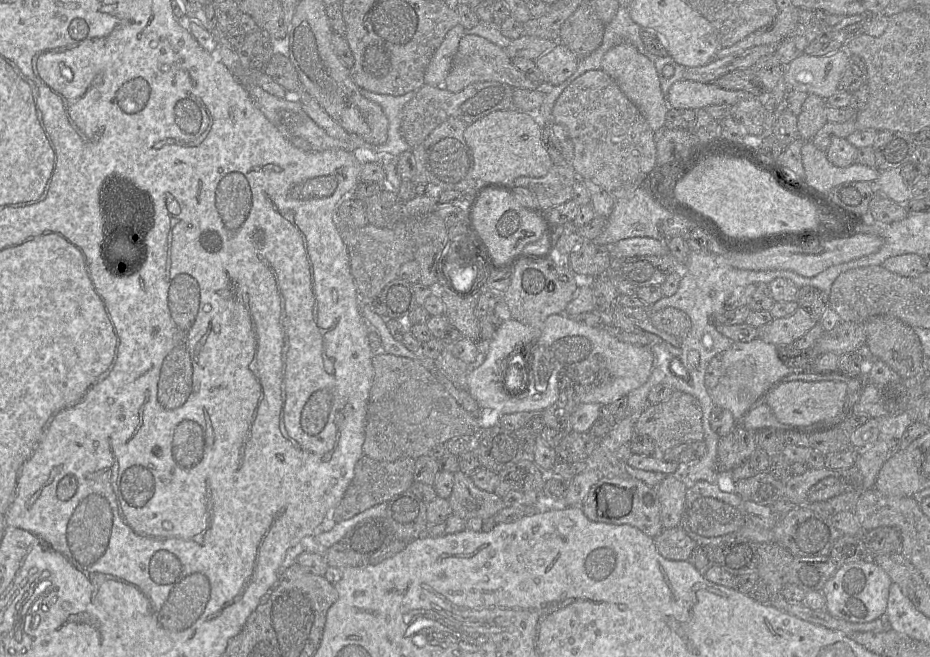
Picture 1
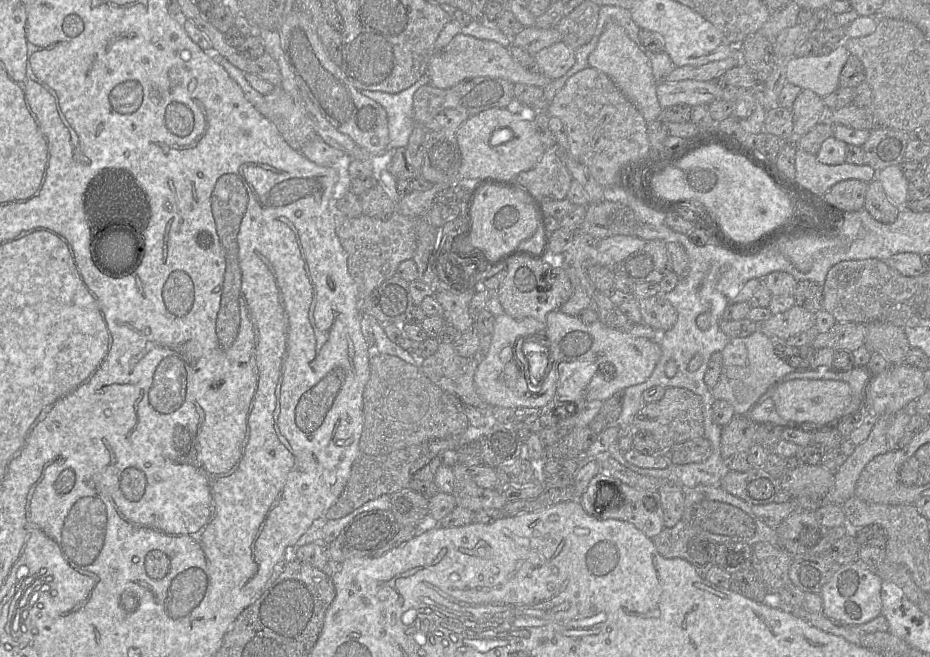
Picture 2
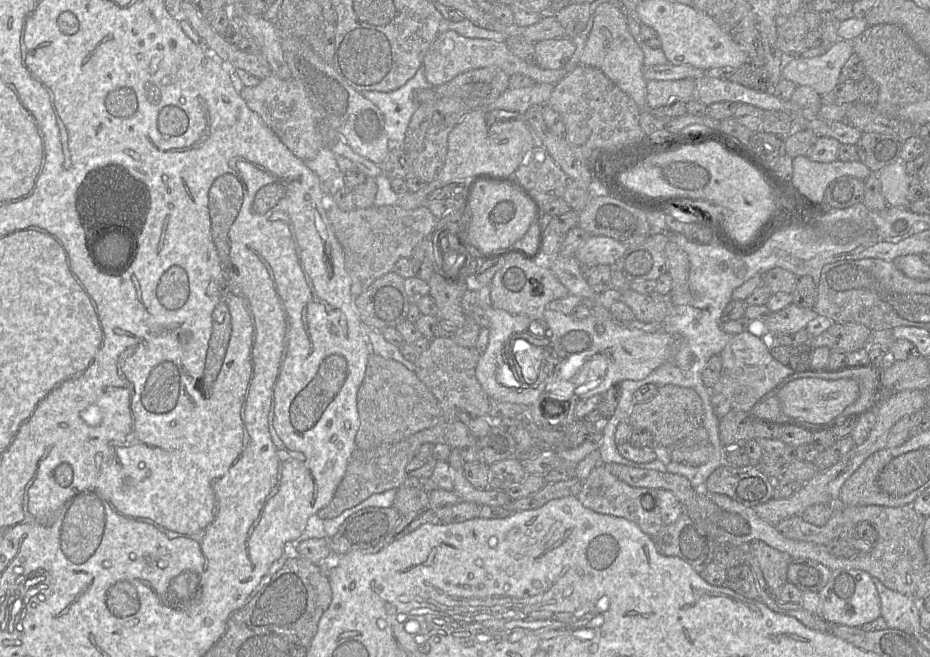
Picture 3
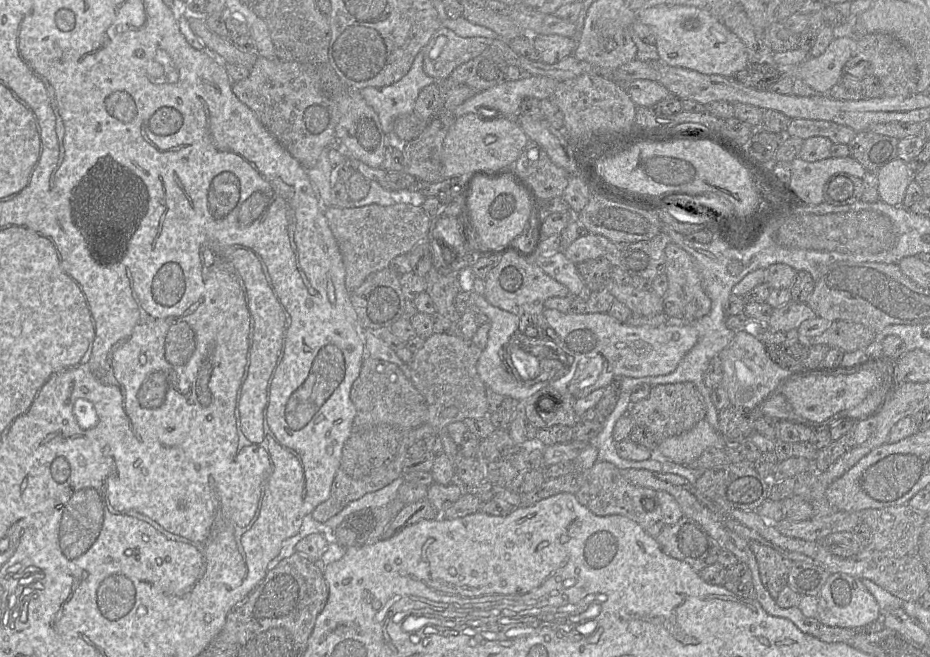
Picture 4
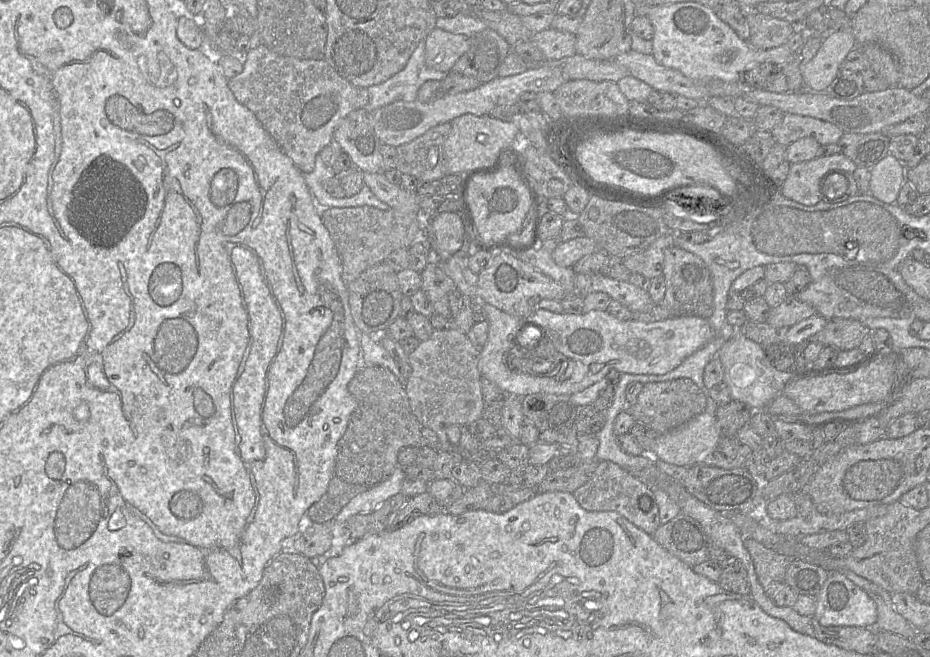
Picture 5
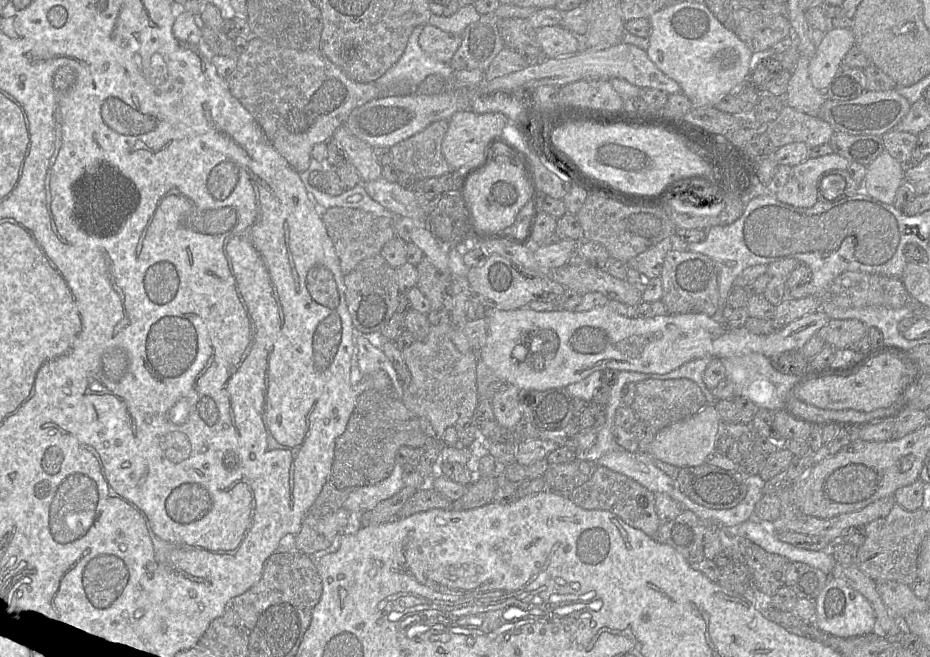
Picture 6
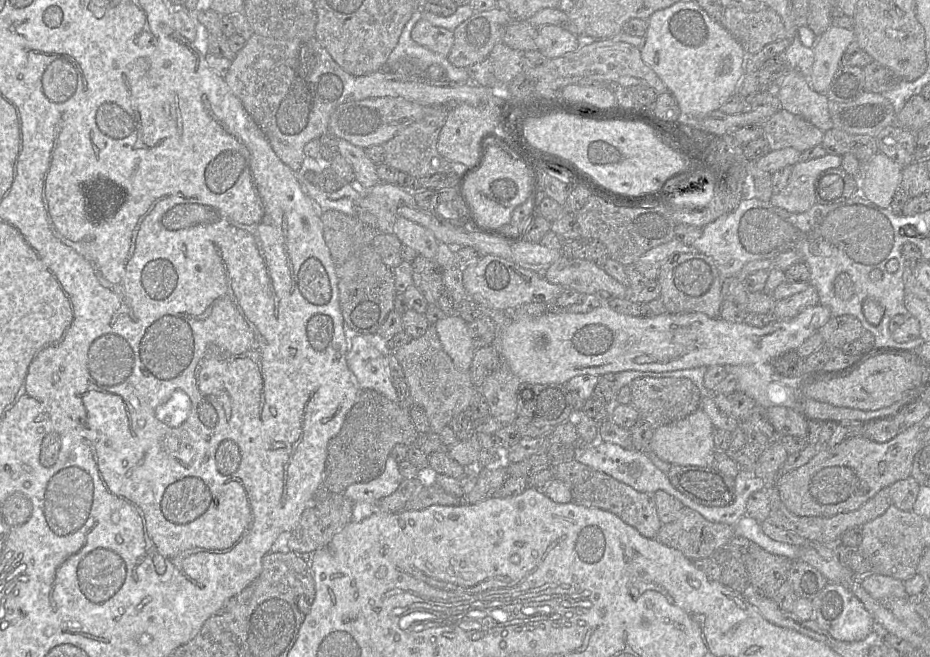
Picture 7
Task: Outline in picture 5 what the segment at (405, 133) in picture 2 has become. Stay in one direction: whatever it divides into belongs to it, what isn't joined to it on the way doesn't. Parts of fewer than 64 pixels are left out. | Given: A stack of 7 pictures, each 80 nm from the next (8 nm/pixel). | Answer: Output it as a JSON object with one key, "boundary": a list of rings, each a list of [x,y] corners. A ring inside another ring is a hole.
{"boundary":[[[423,40],[414,50],[403,70],[385,82],[367,88],[369,102],[364,108],[369,113],[395,101],[415,101],[418,90],[424,82],[445,79],[447,73],[427,67],[424,47]]]}

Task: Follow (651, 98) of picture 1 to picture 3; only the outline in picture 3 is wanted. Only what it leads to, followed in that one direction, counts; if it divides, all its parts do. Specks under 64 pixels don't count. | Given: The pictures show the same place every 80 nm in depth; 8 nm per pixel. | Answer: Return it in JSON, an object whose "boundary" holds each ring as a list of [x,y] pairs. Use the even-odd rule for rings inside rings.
{"boundary":[[[613,1],[604,2],[596,8],[580,61],[581,65],[600,69],[641,110],[650,110],[647,106],[647,80],[643,75],[644,53],[629,32],[626,13],[615,6]]]}

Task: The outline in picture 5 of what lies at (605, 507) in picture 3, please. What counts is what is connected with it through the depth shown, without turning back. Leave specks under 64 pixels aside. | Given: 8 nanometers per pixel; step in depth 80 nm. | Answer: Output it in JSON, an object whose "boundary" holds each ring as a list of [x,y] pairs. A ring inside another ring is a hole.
{"boundary":[[[600,461],[596,463],[596,469],[589,481],[572,494],[585,510],[617,512],[636,527],[649,535],[653,535],[661,525],[659,508],[653,488],[640,480],[637,475],[623,469],[619,465],[610,461]],[[642,495],[648,495],[652,499],[652,508],[648,512],[644,512],[639,508],[638,503]]]}

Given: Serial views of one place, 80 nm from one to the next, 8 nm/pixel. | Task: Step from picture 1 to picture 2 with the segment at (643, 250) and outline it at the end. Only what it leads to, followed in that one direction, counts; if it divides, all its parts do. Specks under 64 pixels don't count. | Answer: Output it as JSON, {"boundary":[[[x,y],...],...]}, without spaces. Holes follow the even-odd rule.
{"boundary":[[[611,236],[598,241],[595,262],[606,267],[614,267],[629,255],[640,250],[646,241],[637,236]]]}

